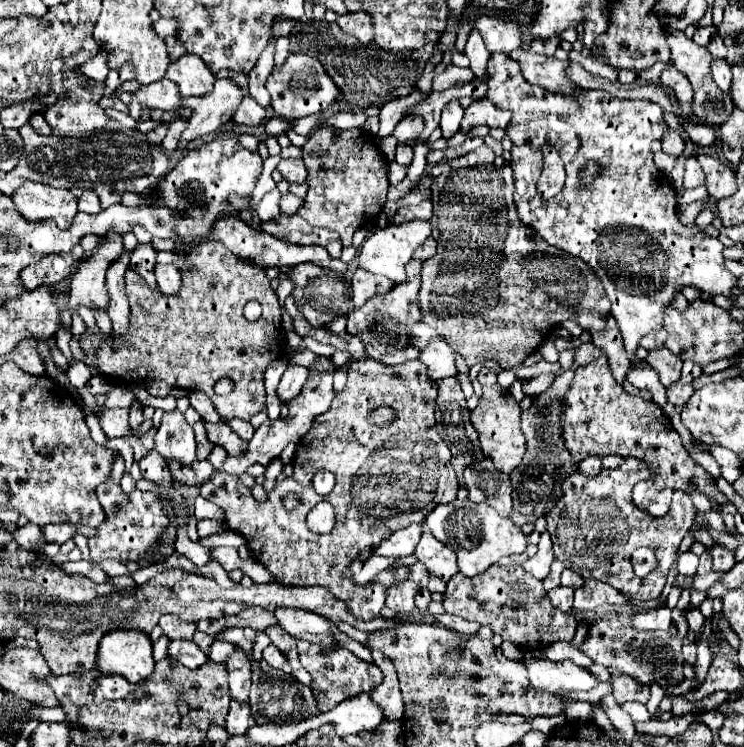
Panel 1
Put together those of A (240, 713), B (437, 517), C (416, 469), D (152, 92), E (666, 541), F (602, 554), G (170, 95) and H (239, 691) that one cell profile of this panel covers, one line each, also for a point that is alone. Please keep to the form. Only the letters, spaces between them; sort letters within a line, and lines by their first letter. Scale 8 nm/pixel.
A
B
C
D G
E F
H

